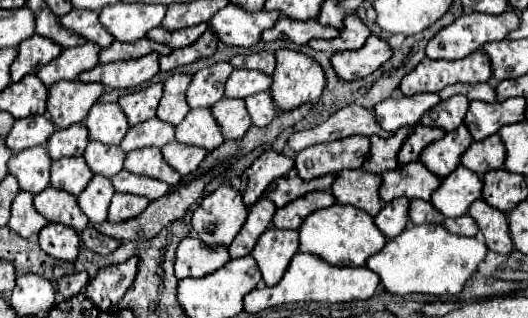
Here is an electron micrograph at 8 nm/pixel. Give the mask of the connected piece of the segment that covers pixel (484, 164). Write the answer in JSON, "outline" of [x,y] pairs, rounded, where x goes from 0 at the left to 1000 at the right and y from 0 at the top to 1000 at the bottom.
{"outline":[[[928,425],[913,443],[898,443],[875,487],[875,519],[905,550],[947,531],[955,513],[955,450],[947,425]]]}

